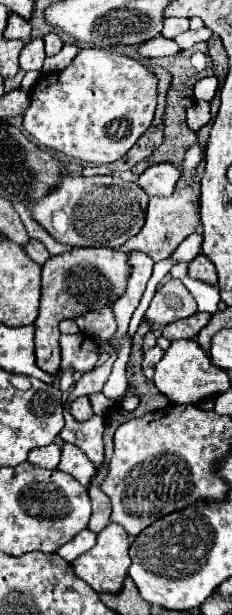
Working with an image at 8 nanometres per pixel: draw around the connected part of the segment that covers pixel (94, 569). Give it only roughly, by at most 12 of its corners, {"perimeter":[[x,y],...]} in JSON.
{"perimeter":[[117,524],[73,562],[95,592],[115,594],[129,568],[129,536]]}

